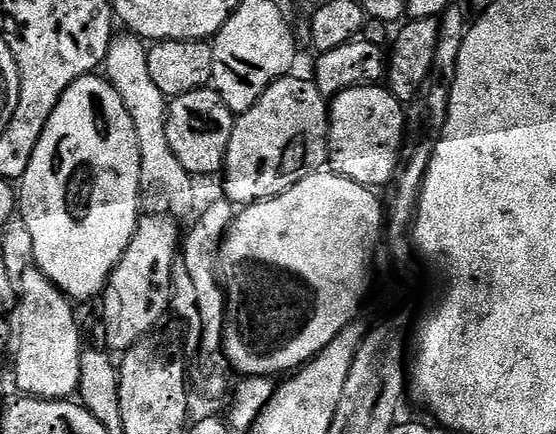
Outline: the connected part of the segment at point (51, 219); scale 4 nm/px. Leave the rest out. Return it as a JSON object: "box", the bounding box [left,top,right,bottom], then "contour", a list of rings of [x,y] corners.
{"box":[17,73,144,303],"contour":[[[98,73],[78,78],[53,108],[17,190],[18,213],[33,236],[34,265],[69,299],[79,303],[102,295],[135,235],[141,217],[139,185],[144,182],[137,128],[117,88]]]}

